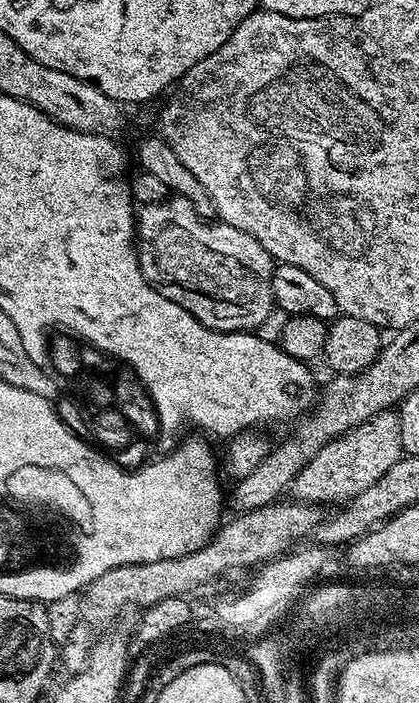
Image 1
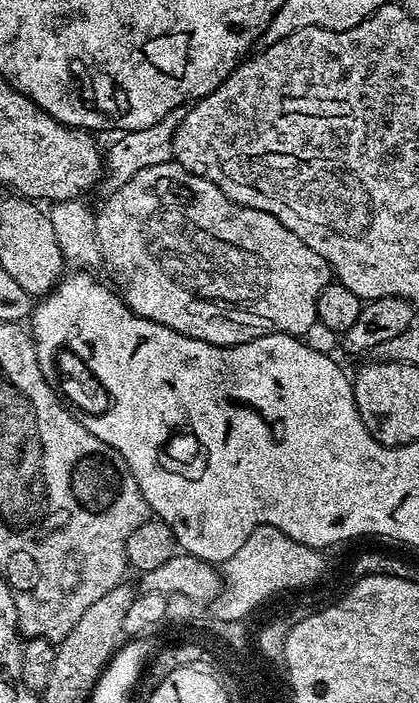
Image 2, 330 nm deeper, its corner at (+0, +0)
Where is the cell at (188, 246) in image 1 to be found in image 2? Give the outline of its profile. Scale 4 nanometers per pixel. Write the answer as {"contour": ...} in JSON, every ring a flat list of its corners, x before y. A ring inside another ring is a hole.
{"contour":[[175,162,140,170,121,188,107,194,108,201,96,212,96,241,100,247,100,264,108,271,107,279,114,285,120,299,135,315,150,322,158,322,178,334,186,334,190,338,221,346,245,344,259,336,269,336,272,332,285,332,288,336,304,338,312,327,317,327,318,294,322,294,324,287,333,279,332,267,326,262,326,258,322,258,322,254,314,254,314,250,310,250,310,246,306,246,306,242,302,242,302,238,298,238,294,230,286,230,286,226,282,226,282,222,274,218,274,214,266,214,262,210,234,203,230,198,226,198,226,194,222,194,222,190,218,190,218,186,214,186,214,182,188,172]]}

